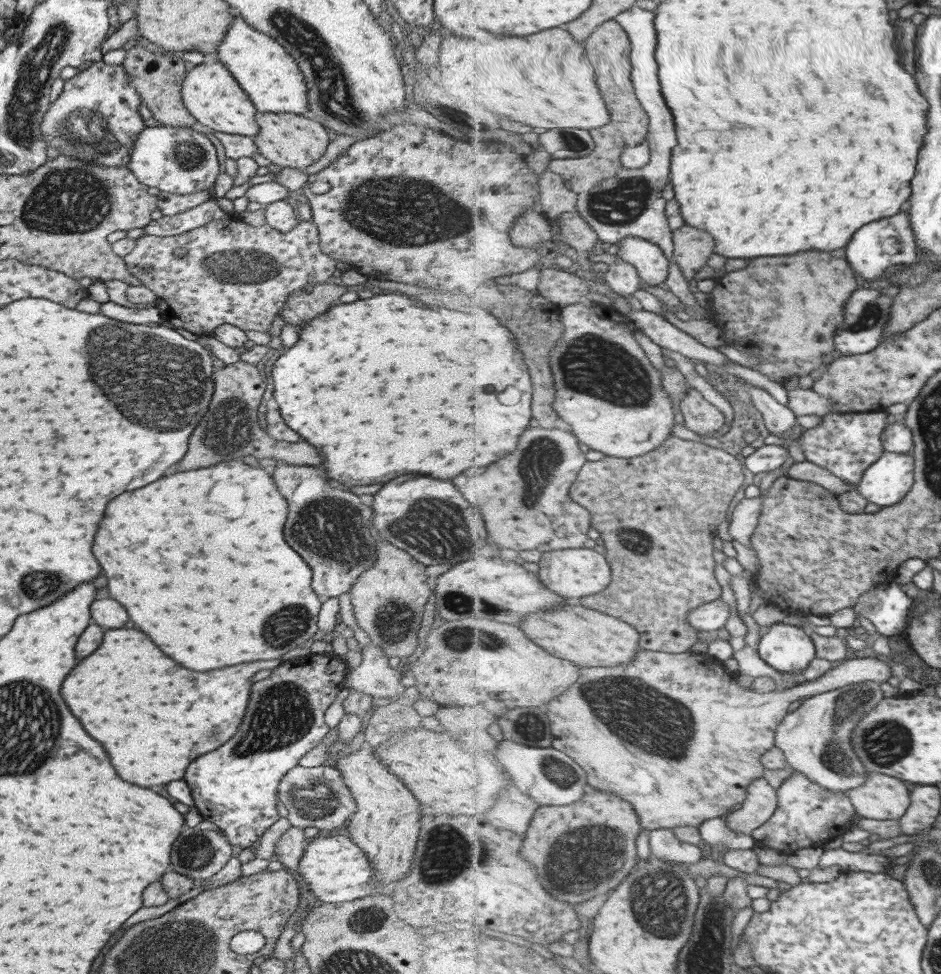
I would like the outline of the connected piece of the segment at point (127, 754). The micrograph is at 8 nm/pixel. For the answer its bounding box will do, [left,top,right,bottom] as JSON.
[61,628,281,788]

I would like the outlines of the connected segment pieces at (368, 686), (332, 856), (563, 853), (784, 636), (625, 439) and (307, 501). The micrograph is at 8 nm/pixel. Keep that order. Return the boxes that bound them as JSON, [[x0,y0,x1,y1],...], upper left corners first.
[[343,642,405,700],[298,835,383,904],[539,790,647,906],[758,623,818,674],[549,301,675,459],[272,464,376,600]]

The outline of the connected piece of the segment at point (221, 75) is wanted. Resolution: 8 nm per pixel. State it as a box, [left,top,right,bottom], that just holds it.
[180,61,258,137]

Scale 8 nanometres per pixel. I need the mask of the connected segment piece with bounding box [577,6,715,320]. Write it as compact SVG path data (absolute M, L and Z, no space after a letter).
M633 7L627 12L622 12L616 16L619 24L623 25L632 42L631 64L634 66L632 80L638 94L639 100L646 108L650 116L650 134L648 140L651 149L651 160L647 166L641 169L631 169L622 167L617 176L605 179L593 190L583 192L579 199L577 210L585 220L597 232L598 239L605 245L620 244L627 238L643 238L643 240L653 241L670 258L670 276L665 284L678 299L691 308L695 313L701 311L706 313L707 320L715 320L715 316L710 308L703 309L699 306L695 294L689 288L688 279L685 278L681 266L673 260L675 253L674 232L670 225L670 218L667 216L667 199L663 196L663 189L669 184L671 178L671 152L677 146L677 132L675 132L675 118L665 104L662 84L658 75L659 65L656 59L658 48L658 29L655 26L656 14L653 10Z

